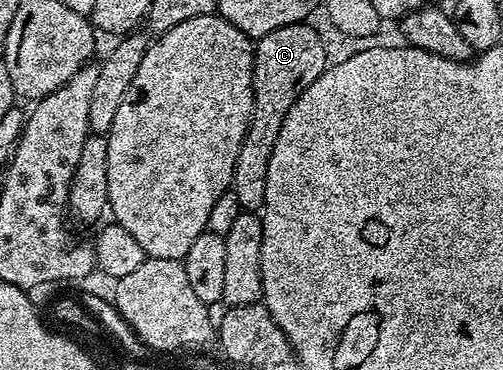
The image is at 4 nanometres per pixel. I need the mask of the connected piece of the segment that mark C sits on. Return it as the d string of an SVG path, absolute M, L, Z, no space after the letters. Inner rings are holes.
M307 21L295 22L286 28L274 28L262 36L254 46L252 59L252 119L242 148L238 152L238 164L230 189L238 196L241 211L263 211L266 200L266 172L270 172L270 155L278 141L278 132L282 132L282 120L286 112L294 108L294 100L322 76L329 65L328 50L320 39L320 34Z

